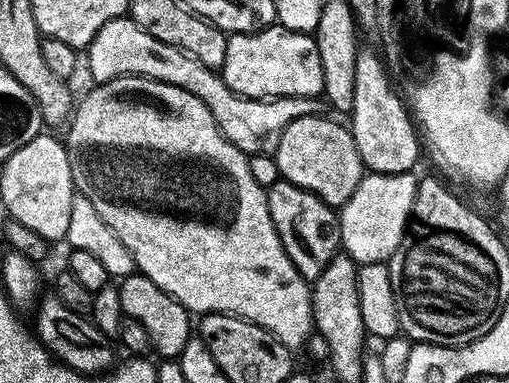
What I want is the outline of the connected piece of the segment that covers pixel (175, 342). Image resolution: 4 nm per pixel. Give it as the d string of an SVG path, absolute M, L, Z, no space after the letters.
M141 271L117 277L113 281L112 290L118 303L119 313L136 319L145 331L150 359L162 366L174 366L181 362L192 340L190 334L192 316L186 305L172 298L168 290L156 286L156 282L142 275Z

